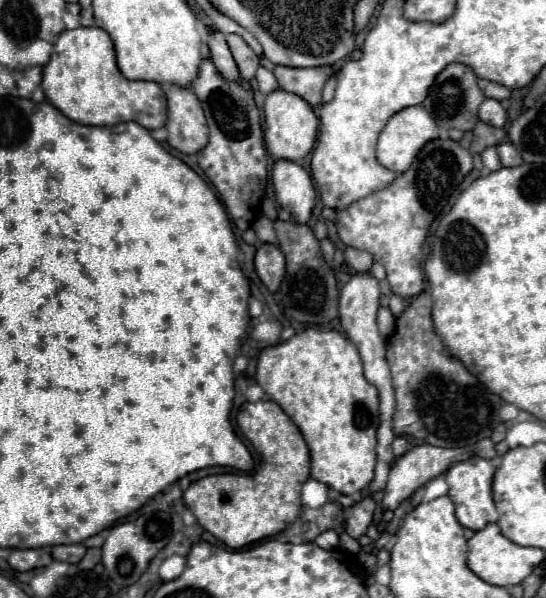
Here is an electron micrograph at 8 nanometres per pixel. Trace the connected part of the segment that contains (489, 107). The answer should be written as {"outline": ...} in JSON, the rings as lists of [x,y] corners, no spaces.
{"outline":[[[485,99],[485,101],[481,103],[481,107],[479,107],[479,119],[481,119],[483,123],[489,123],[489,125],[501,129],[501,127],[505,127],[505,123],[507,123],[507,111],[501,107],[499,101],[495,101],[495,99]]]}

